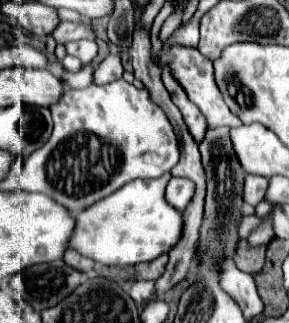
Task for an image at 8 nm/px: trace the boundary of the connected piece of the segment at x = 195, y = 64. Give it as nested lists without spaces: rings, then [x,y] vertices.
[[[170,46],[170,50],[162,50],[160,58],[156,58],[156,62],[162,64],[170,64],[170,68],[174,70],[176,80],[180,80],[180,84],[184,84],[184,90],[188,94],[188,98],[202,110],[202,114],[208,120],[208,126],[240,126],[240,118],[236,118],[236,114],[232,114],[232,110],[226,106],[220,90],[216,88],[216,80],[214,80],[214,66],[212,62],[208,62],[196,48],[184,48],[184,46]]]

